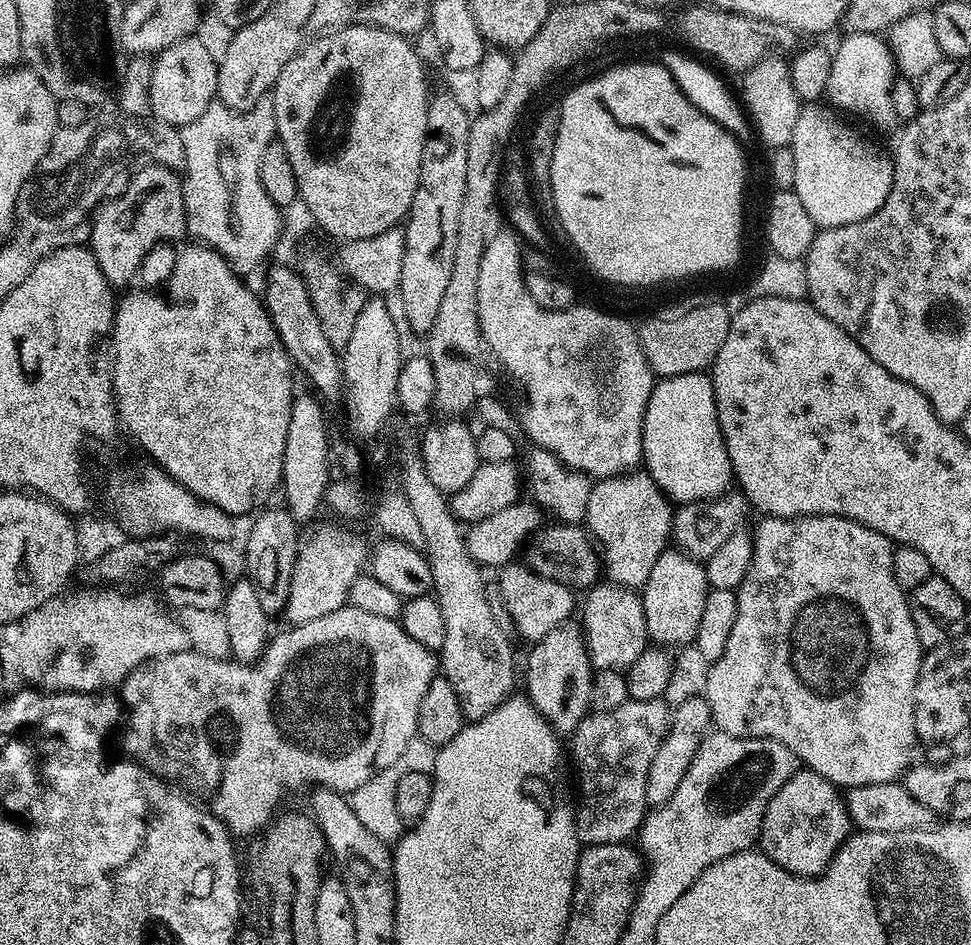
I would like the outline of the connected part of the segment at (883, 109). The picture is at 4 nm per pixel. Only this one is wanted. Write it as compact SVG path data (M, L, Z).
M852 32L832 52L827 103L833 109L841 108L836 109L841 113L849 112L852 116L861 116L880 128L897 123L893 100L893 89L898 80L896 76L898 77L898 65L889 41L875 32Z

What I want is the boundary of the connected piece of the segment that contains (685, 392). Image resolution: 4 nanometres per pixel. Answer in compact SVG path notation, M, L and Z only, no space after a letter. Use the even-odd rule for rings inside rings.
M692 372L681 377L669 377L659 381L653 387L642 430L643 467L652 481L664 489L669 501L677 505L692 504L696 500L705 500L723 491L733 479L732 463L728 461L728 451L724 449L724 439L720 433L720 423L716 418L716 399L712 390L712 381L704 372Z

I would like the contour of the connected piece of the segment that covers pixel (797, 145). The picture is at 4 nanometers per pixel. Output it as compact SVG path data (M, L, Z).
M820 106L805 107L794 126L790 145L794 154L794 190L798 198L802 198L802 206L806 206L806 214L810 214L810 218L821 229L841 228L862 222L867 216L874 214L874 210L878 210L882 202L886 202L886 194L890 194L892 185L893 161L889 157L887 160L874 145L852 136L850 129L839 128L839 115L833 114L827 107L816 107Z

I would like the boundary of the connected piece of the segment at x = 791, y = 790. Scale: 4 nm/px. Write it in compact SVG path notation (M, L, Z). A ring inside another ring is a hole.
M797 770L782 787L776 791L774 798L764 811L760 835L758 837L759 851L771 858L779 868L791 872L801 878L819 878L824 875L836 852L853 831L852 817L848 814L848 806L841 789L831 784L822 774L811 770Z

